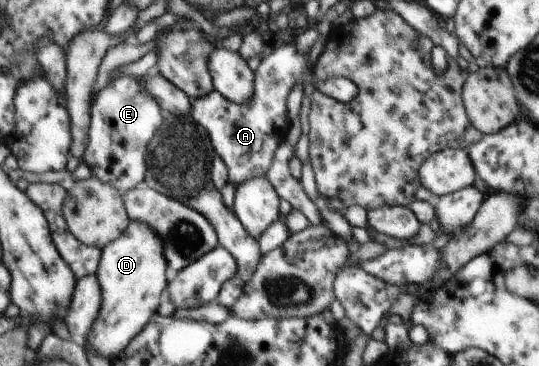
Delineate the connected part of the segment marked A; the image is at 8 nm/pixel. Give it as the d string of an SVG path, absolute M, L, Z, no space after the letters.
M295 43L276 49L267 49L262 55L255 75L255 93L246 104L234 104L217 90L191 101L190 117L208 132L215 157L219 157L228 172L228 183L234 187L249 178L265 176L272 167L276 151L287 131L288 104L291 89L297 82L305 83L312 76L315 89L332 96L337 101L348 102L355 97L356 85L347 78L317 80L311 67L311 56L301 52Z

